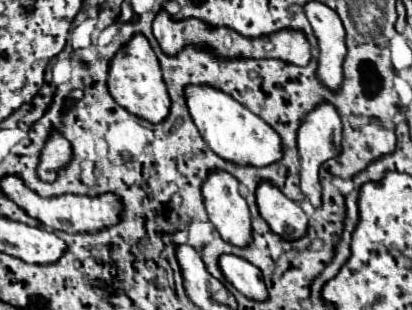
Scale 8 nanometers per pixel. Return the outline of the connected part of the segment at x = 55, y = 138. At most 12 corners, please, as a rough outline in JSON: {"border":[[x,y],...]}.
{"border":[[60,134],[46,142],[38,176],[54,182],[72,160],[72,146]]}

